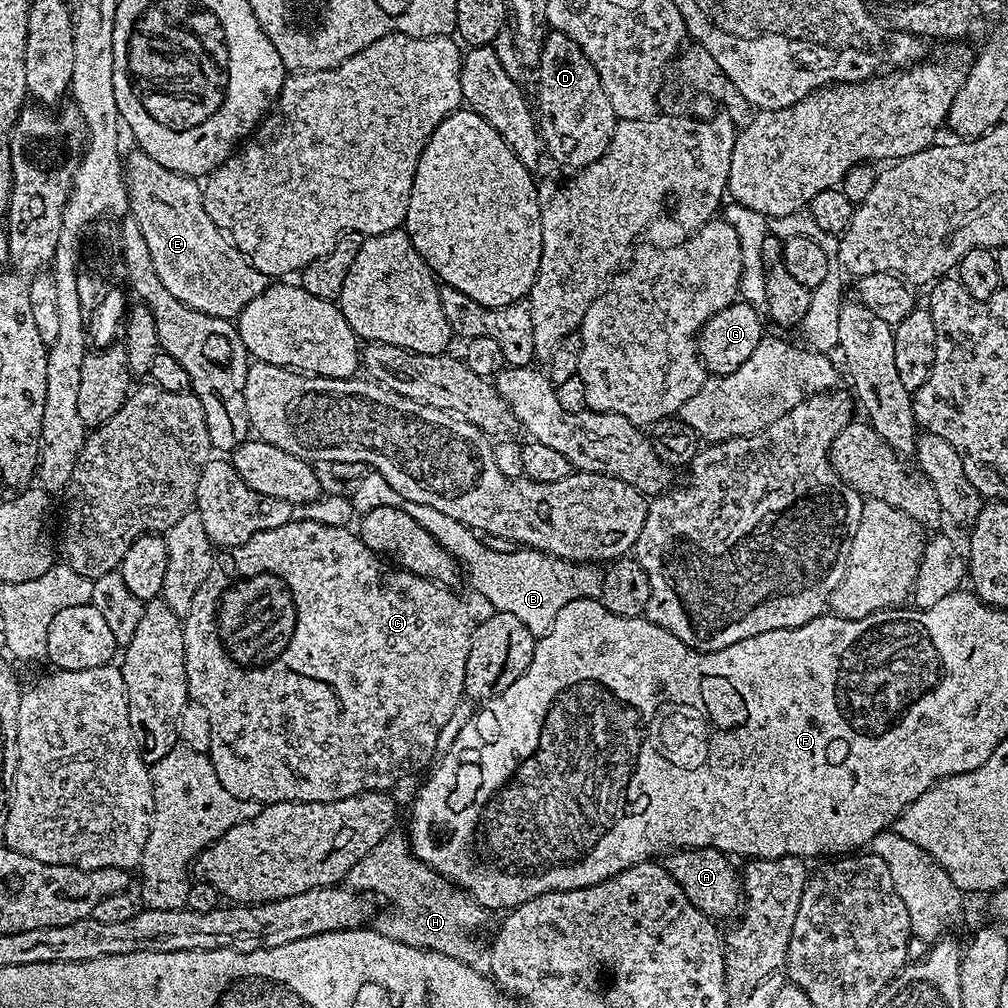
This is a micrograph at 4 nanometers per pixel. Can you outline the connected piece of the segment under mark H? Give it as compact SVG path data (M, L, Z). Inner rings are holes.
M389 834L362 862L354 862L346 877L353 892L385 896L392 903L392 920L382 932L391 940L414 948L441 952L455 960L467 961L476 952L476 944L467 936L467 920L474 904L463 891L449 884L428 864L417 859L407 835Z

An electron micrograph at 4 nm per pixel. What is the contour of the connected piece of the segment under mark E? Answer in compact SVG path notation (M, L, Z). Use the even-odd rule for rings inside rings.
M133 150L129 156L127 153L124 179L128 186L130 215L137 220L142 235L146 238L154 267L158 272L160 287L165 288L179 304L185 304L195 312L229 322L239 318L244 312L244 307L264 291L266 280L228 241L228 237L218 230L218 226L210 222L210 214L206 214L201 185L195 179L171 172L166 166L154 162L154 158L139 150Z

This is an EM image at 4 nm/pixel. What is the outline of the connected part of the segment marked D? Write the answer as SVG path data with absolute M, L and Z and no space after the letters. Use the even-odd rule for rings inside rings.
M552 30L544 37L544 49L534 75L538 131L547 155L549 152L564 168L571 164L576 170L591 168L607 153L618 123L610 98L606 98L602 90L596 67L564 32Z

